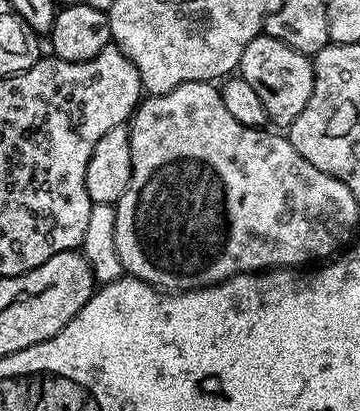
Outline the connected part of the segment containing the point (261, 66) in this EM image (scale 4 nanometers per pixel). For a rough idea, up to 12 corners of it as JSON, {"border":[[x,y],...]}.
{"border":[[265,34],[240,74],[267,121],[289,129],[308,106],[311,57]]}

